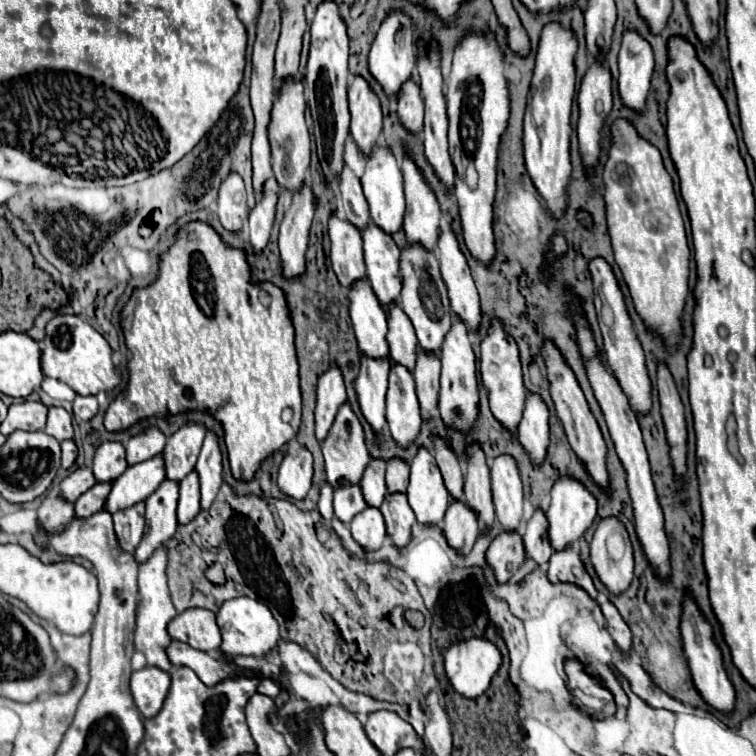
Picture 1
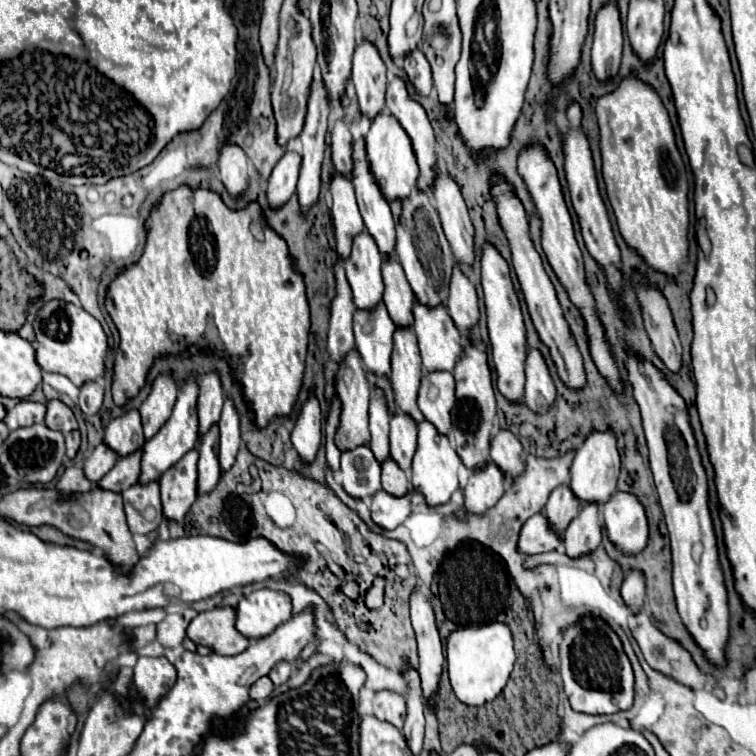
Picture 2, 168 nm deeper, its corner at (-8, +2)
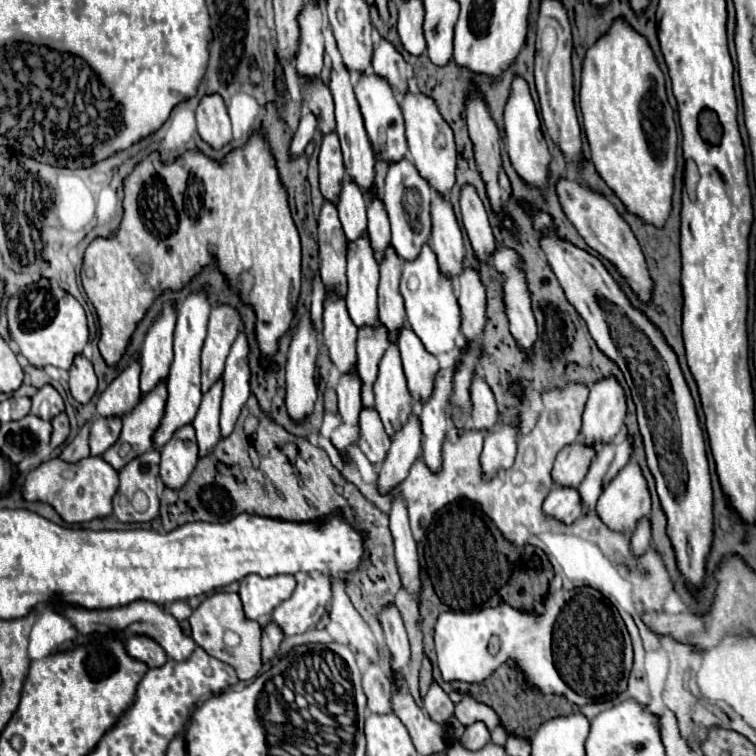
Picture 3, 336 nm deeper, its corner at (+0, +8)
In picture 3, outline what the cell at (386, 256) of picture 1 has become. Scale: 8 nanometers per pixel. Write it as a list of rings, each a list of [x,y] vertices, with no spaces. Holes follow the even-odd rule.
[[[342,66],[342,70],[334,70],[330,72],[330,90],[334,96],[334,114],[336,114],[336,134],[340,138],[342,144],[342,152],[344,152],[344,168],[346,174],[352,176],[356,180],[356,184],[362,188],[364,196],[370,198],[370,188],[374,182],[374,154],[372,154],[372,146],[364,128],[364,118],[360,114],[360,106],[356,102],[354,96],[354,88],[350,82],[350,72]]]

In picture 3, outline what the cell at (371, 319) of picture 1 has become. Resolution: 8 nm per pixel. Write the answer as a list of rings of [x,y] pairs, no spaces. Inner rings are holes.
[[[344,176],[340,196],[338,196],[338,214],[342,228],[348,240],[356,240],[366,232],[366,198],[360,186],[352,182],[352,178]]]

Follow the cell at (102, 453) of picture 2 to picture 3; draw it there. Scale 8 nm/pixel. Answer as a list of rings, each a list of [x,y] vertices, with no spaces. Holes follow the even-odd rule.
[[[120,416],[110,418],[94,418],[92,430],[90,430],[90,452],[92,456],[102,456],[120,436],[122,420]]]

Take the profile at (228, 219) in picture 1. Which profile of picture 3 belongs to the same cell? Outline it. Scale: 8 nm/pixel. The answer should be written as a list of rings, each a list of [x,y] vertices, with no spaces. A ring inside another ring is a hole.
[[[220,94],[202,96],[196,108],[196,122],[200,136],[212,146],[222,148],[232,140],[232,126],[226,112],[226,104]]]

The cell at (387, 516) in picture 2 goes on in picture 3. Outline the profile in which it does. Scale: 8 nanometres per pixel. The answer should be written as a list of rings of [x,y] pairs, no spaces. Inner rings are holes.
[[[414,402],[414,412],[410,414],[408,422],[390,438],[390,450],[386,454],[386,460],[380,464],[378,472],[378,488],[380,492],[390,492],[396,488],[406,476],[420,454],[420,418],[418,418],[420,404]]]

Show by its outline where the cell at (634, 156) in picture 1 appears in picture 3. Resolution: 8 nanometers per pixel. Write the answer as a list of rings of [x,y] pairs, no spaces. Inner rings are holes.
[[[622,16],[602,34],[582,60],[580,110],[592,162],[606,184],[642,220],[664,226],[672,210],[676,170],[676,124],[666,96],[666,80],[648,40]]]

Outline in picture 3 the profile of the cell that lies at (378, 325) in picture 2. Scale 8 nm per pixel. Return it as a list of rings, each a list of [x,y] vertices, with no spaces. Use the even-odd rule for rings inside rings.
[[[368,234],[348,242],[348,292],[346,304],[356,326],[372,326],[378,318],[378,262]]]

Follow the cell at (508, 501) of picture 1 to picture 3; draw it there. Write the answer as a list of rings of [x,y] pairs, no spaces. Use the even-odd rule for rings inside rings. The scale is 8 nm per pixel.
[[[478,372],[476,378],[472,378],[472,420],[478,430],[492,430],[498,420],[494,394]]]

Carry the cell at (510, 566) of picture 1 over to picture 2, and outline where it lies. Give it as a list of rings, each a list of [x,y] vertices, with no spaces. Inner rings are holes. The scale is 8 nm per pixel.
[[[534,514],[524,522],[524,528],[520,530],[520,540],[518,540],[518,552],[528,556],[528,554],[542,554],[558,548],[562,542],[562,536],[550,530],[548,520],[542,514]]]

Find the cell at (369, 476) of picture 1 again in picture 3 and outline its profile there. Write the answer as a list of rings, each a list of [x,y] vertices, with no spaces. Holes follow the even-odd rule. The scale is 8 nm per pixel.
[[[376,322],[376,330],[358,330],[358,374],[364,382],[362,386],[364,406],[374,406],[372,384],[378,374],[378,362],[388,346],[390,346],[388,330],[384,330],[382,322]]]

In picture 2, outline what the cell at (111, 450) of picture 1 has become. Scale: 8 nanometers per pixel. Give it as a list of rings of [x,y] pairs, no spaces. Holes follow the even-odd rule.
[[[136,410],[126,412],[124,416],[112,420],[106,428],[104,444],[112,448],[120,458],[130,456],[132,452],[140,450],[144,446],[144,434],[140,424],[140,414]]]

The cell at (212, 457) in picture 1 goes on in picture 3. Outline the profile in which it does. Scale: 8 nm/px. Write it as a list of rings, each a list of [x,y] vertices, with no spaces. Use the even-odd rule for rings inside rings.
[[[244,330],[238,334],[232,350],[226,358],[226,368],[222,374],[224,396],[222,396],[222,416],[220,428],[222,436],[228,436],[236,424],[236,418],[250,396],[250,366],[248,366],[250,346]]]

